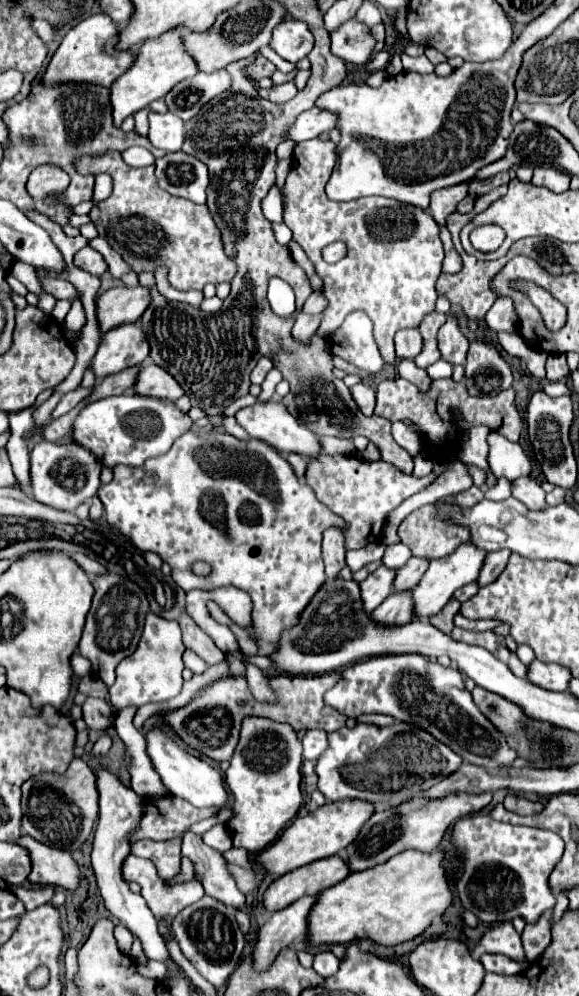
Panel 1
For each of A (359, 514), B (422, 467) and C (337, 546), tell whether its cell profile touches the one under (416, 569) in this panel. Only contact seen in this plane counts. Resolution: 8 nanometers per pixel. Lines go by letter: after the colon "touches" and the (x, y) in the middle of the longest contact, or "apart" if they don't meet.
A: apart
B: apart
C: apart

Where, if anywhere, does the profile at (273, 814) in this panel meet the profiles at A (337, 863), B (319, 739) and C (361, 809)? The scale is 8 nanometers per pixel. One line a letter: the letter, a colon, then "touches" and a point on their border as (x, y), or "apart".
A: apart
B: touches (302, 749)
C: touches (276, 837)

